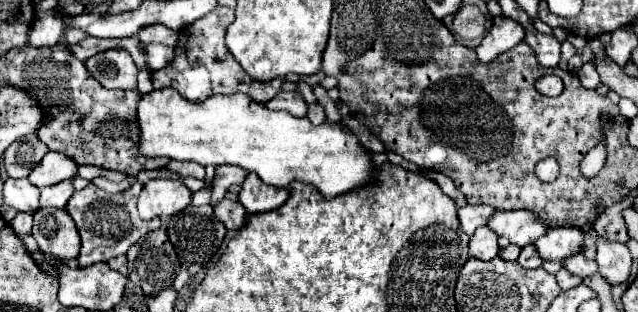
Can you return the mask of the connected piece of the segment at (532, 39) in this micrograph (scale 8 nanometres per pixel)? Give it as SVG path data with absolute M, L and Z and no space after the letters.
M530 24L526 26L526 44L530 44L538 56L538 62L542 66L554 68L560 62L560 42L554 36L546 36L540 34L536 28L532 28Z

